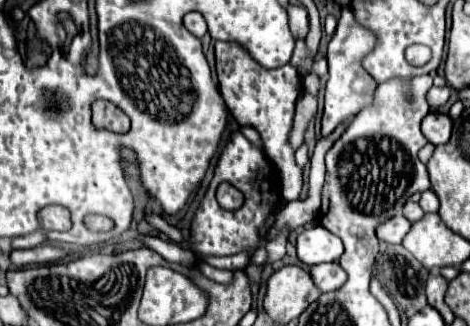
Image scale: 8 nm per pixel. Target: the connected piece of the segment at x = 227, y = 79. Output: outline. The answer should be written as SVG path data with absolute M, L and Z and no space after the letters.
M216 43L216 71L220 81L220 93L232 117L242 125L252 125L264 143L266 155L282 173L284 199L294 201L302 189L302 167L296 165L294 149L288 143L290 129L294 125L294 103L302 91L300 77L294 67L284 65L278 69L264 69L242 47L234 43Z

